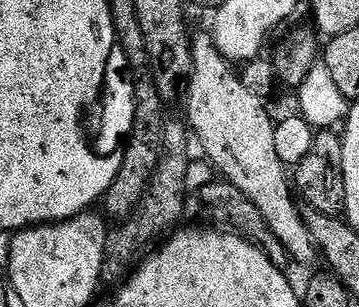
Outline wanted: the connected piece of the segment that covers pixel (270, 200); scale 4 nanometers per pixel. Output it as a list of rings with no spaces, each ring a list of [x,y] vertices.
[[[210,34],[194,36],[191,43],[191,78],[187,81],[185,88],[185,103],[187,99],[187,119],[185,123],[188,128],[199,138],[203,146],[206,162],[210,163],[216,172],[219,171],[226,182],[237,185],[253,205],[261,213],[261,217],[267,222],[267,228],[279,238],[281,245],[285,248],[288,256],[299,263],[311,263],[317,259],[315,243],[309,237],[309,229],[305,225],[300,208],[295,208],[296,200],[293,198],[293,187],[289,182],[289,171],[277,157],[277,145],[273,142],[275,136],[275,123],[271,115],[266,111],[264,100],[257,98],[253,93],[245,89],[238,74],[231,72],[232,64],[228,62],[216,47]]]

